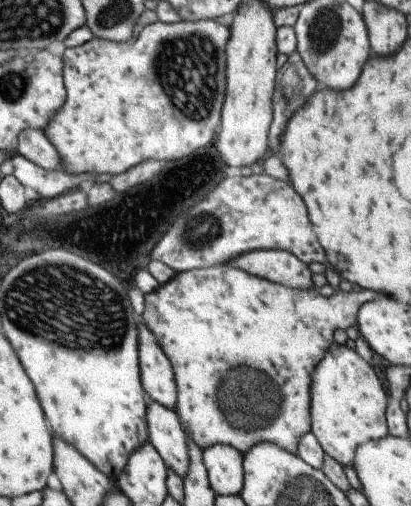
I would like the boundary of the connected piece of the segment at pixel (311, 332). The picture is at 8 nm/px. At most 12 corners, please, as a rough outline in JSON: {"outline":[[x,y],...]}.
{"outline":[[227,265],[139,316],[183,431],[295,454],[313,368],[372,290]]}

